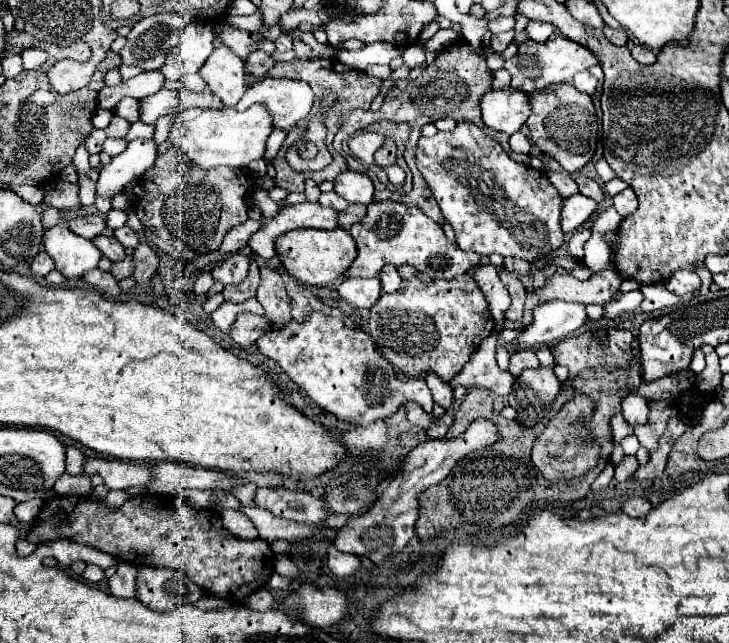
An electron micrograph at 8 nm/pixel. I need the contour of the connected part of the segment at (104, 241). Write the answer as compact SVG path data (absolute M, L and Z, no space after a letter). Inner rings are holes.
M96 236L92 240L96 244L96 248L102 250L102 254L106 258L110 258L112 262L120 262L126 258L126 250L122 248L122 244L116 238L108 238L108 236Z

